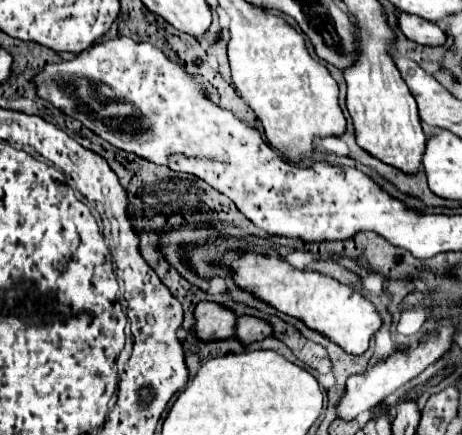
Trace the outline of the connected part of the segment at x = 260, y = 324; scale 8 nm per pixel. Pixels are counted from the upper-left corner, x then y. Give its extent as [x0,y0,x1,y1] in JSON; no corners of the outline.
[236,316,272,344]

